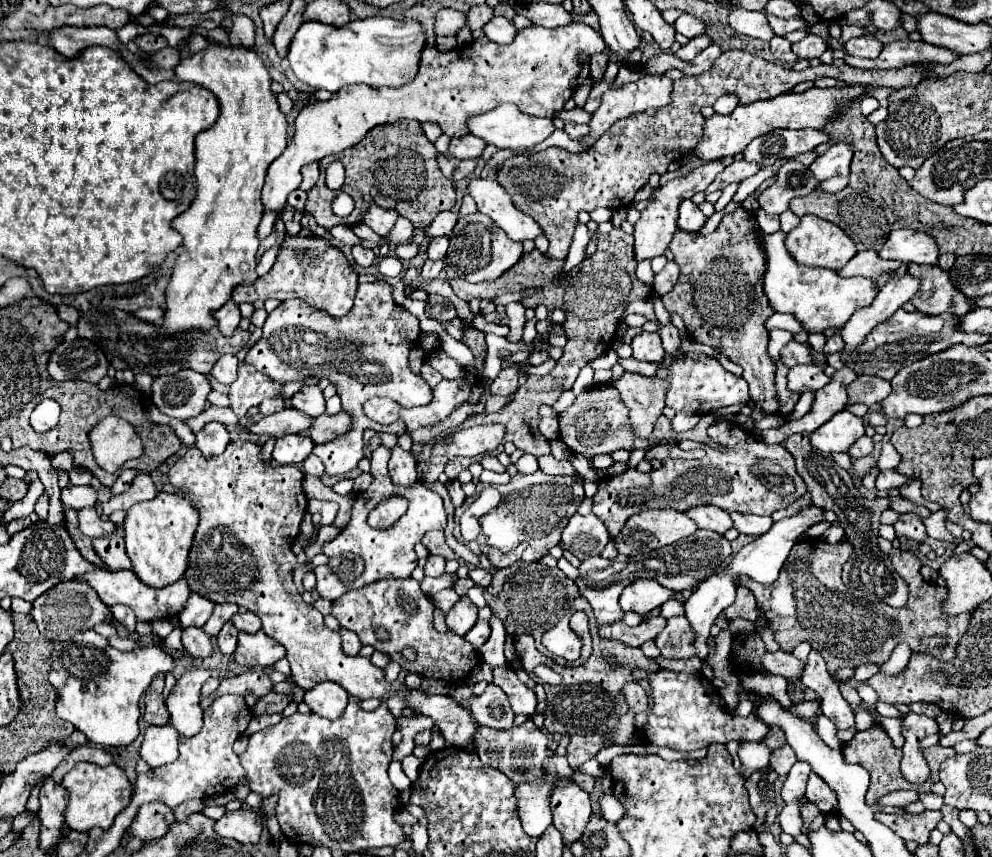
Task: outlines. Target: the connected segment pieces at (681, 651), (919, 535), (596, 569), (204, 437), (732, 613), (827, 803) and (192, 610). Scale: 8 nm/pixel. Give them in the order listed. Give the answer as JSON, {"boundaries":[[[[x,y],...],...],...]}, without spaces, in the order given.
{"boundaries":[[[[684,615],[666,621],[666,627],[656,637],[660,655],[666,659],[688,659],[692,657],[692,633],[688,633],[688,621]]],[[[914,513],[902,515],[902,517],[894,523],[894,529],[896,529],[896,535],[898,535],[898,537],[906,537],[906,541],[914,541],[916,545],[920,545],[920,543],[928,537],[924,523],[922,523],[920,517],[914,515]]],[[[698,529],[694,535],[694,541],[696,543],[686,543],[686,539],[680,539],[672,545],[666,545],[662,549],[656,549],[648,555],[638,555],[638,557],[618,555],[614,561],[608,561],[604,557],[588,557],[580,561],[576,585],[582,597],[586,597],[590,607],[594,609],[594,617],[598,619],[598,623],[608,625],[612,621],[623,619],[624,611],[618,603],[618,597],[630,581],[640,577],[650,577],[650,579],[656,579],[666,589],[672,589],[678,593],[682,589],[696,589],[696,585],[704,581],[704,577],[710,577],[732,553],[730,543],[716,531]]],[[[208,423],[204,429],[196,433],[196,447],[204,453],[204,457],[224,453],[226,445],[230,443],[230,435],[222,423]]],[[[738,585],[738,597],[736,597],[734,605],[724,609],[724,615],[728,619],[744,617],[748,621],[756,621],[758,619],[758,607],[756,607],[756,597],[752,595],[752,591],[742,587],[742,585]]],[[[810,773],[808,787],[806,787],[806,797],[808,797],[812,803],[816,803],[822,813],[832,813],[832,811],[836,811],[836,797],[834,797],[832,789],[828,789],[826,781],[820,779],[816,773]]],[[[192,593],[190,599],[188,599],[188,603],[186,603],[186,607],[178,615],[180,627],[182,629],[186,629],[190,625],[202,627],[208,621],[208,617],[212,615],[212,611],[214,611],[212,601],[204,601],[204,597],[196,597],[196,593]]]]}

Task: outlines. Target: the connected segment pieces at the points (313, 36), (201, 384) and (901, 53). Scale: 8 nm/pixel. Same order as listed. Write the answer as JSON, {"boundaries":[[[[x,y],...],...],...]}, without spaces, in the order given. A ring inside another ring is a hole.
{"boundaries":[[[[372,17],[341,28],[304,21],[290,41],[286,59],[300,81],[314,89],[338,93],[342,87],[366,83],[370,87],[404,85],[416,75],[418,55],[424,47],[424,33],[418,21],[396,21]],[[314,67],[332,67],[332,71],[314,71]]],[[[190,371],[154,377],[150,397],[160,413],[186,421],[190,417],[196,417],[206,407],[208,393],[210,393],[208,377]]],[[[894,41],[884,45],[880,57],[876,59],[860,59],[860,57],[846,57],[846,63],[860,69],[902,69],[906,65],[920,65],[920,63],[940,63],[950,65],[956,55],[950,49],[928,45],[924,41]]]]}

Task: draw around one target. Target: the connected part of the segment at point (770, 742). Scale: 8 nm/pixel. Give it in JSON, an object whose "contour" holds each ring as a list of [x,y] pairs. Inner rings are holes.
{"contour":[[[770,727],[770,735],[764,739],[764,743],[766,743],[766,747],[768,747],[770,751],[780,749],[780,747],[784,745],[784,733],[782,733],[782,729]]]}

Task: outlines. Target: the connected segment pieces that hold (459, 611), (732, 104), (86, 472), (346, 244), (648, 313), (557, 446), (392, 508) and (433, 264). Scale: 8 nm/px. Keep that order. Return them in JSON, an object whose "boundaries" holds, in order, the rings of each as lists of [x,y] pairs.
{"boundaries":[[[[462,597],[446,615],[448,629],[458,635],[466,635],[476,621],[478,621],[478,607],[468,597]]],[[[720,97],[716,103],[714,103],[714,111],[716,113],[722,113],[722,115],[730,115],[734,109],[736,109],[738,101],[736,97]]],[[[74,467],[74,469],[70,471],[70,483],[72,483],[72,485],[88,485],[92,479],[94,479],[94,475],[92,475],[90,469]]],[[[337,225],[330,230],[332,236],[331,243],[347,255],[347,252],[350,251],[352,247],[360,243],[362,240],[352,231],[351,227],[346,225]]],[[[653,297],[644,300],[636,300],[630,303],[628,307],[626,307],[626,311],[622,314],[620,318],[623,321],[628,315],[631,314],[640,314],[646,317],[648,321],[657,321],[653,310]]],[[[554,439],[554,441],[550,441],[550,445],[552,445],[552,455],[556,457],[556,459],[572,459],[572,451],[568,451],[568,447],[560,441],[560,439]]],[[[400,495],[388,497],[388,499],[380,501],[376,505],[376,509],[370,512],[367,522],[371,527],[378,529],[388,527],[406,513],[406,507],[408,507],[408,501],[404,497],[400,497]]],[[[428,259],[428,261],[424,263],[424,267],[420,269],[420,279],[422,279],[422,281],[432,281],[432,279],[436,279],[438,273],[442,271],[442,267],[444,267],[442,261],[430,261],[430,259]]]]}

